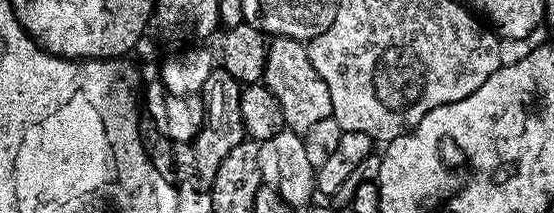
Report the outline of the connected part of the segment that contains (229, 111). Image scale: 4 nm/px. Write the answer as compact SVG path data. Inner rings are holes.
M213 68L203 90L205 124L193 141L172 141L156 132L152 121L141 121L141 139L147 146L149 160L153 162L155 171L159 171L167 179L167 183L185 191L212 190L219 163L227 159L231 147L235 147L247 137L243 127L243 115L239 111L242 88L242 82L236 81L225 69Z

